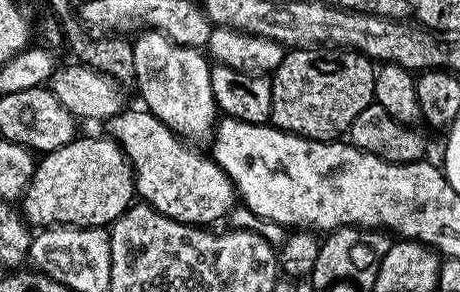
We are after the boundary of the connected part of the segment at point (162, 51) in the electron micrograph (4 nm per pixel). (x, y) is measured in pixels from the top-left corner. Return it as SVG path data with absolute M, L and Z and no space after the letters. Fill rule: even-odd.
M143 30L134 39L133 42L133 64L135 65L135 80L133 83L134 89L139 89L139 94L143 97L142 105L146 109L150 110L151 113L157 115L166 126L171 129L175 134L178 134L180 138L184 140L195 140L191 138L204 138L204 140L210 139L212 137L213 131L217 125L217 107L215 101L213 100L213 88L211 87L211 67L212 63L209 61L206 53L202 49L196 48L194 46L182 46L177 44L173 40L169 40L161 32L156 30Z

